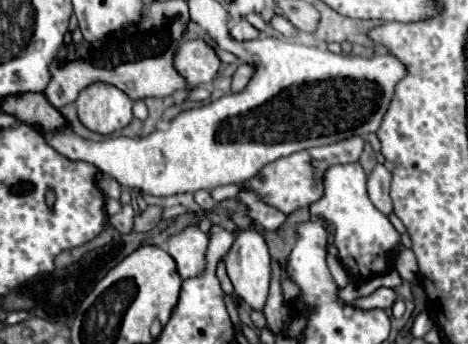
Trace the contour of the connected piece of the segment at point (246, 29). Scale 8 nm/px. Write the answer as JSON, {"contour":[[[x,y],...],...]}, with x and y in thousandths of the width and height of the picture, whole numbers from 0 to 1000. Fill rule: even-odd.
{"contour":[[[511,58],[506,70],[498,70],[489,93],[494,93],[494,110],[502,110],[502,116],[541,116],[553,105],[553,93],[524,58]]]}

